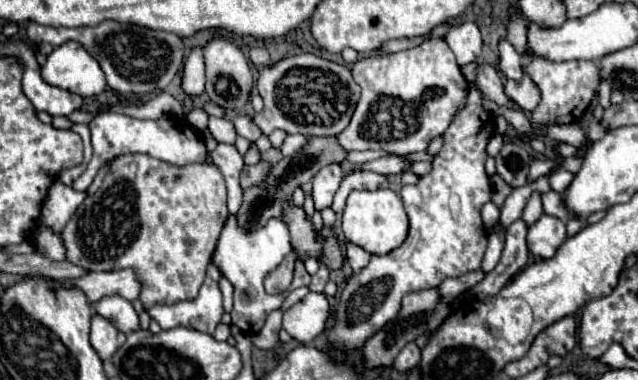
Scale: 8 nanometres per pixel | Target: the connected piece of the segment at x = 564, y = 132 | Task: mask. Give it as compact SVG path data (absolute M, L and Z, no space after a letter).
M552 124L544 128L544 136L558 140L558 142L566 142L572 146L582 146L586 140L586 134L582 128L578 128L576 124Z

